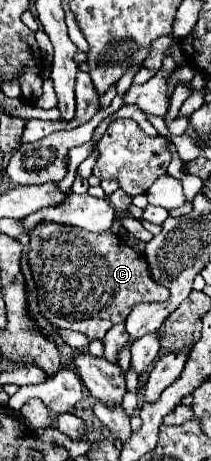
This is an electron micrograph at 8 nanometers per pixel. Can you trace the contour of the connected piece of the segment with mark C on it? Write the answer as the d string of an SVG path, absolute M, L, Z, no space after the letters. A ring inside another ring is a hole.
M42 222L34 230L30 230L30 250L28 262L32 270L32 278L38 290L38 306L40 314L54 324L56 328L68 328L82 332L88 340L100 340L114 324L124 324L128 312L138 302L164 301L168 298L168 290L155 283L148 274L148 264L142 254L124 244L124 240L116 234L108 232L86 232L82 228L74 228L68 224L48 224Z

